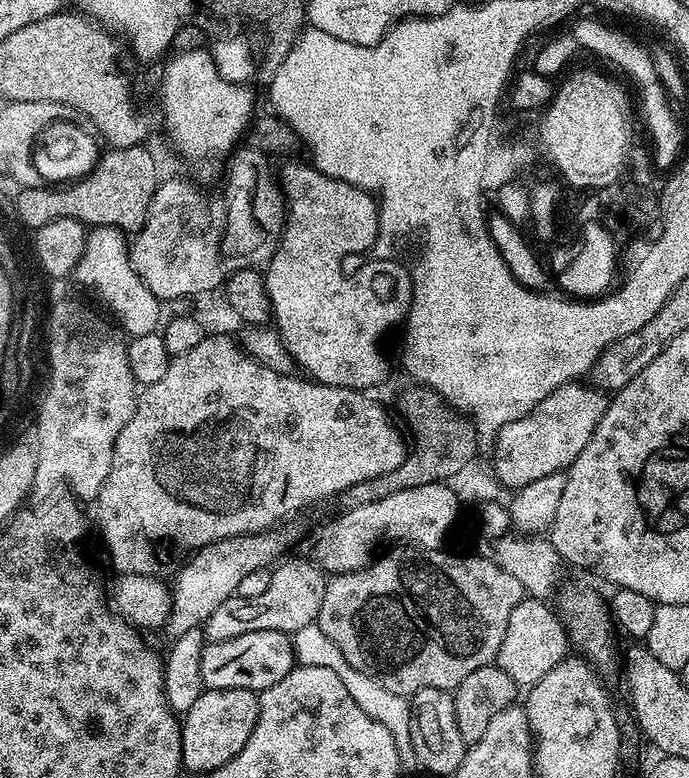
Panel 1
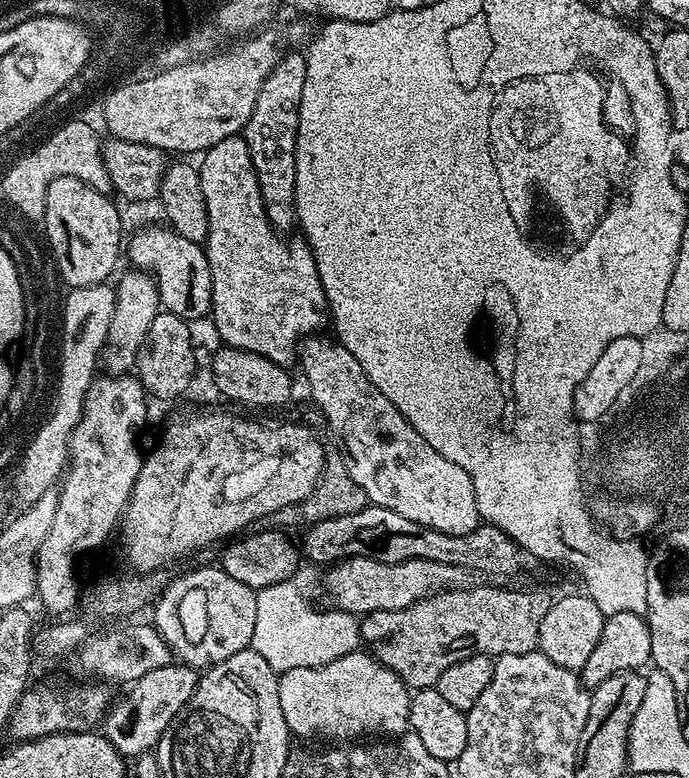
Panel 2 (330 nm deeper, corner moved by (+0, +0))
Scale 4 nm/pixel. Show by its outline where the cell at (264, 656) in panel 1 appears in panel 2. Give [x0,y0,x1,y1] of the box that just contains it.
[102,662,198,758]

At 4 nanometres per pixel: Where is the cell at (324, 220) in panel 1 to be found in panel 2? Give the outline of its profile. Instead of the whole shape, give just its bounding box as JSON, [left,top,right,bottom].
[198,135,329,366]

